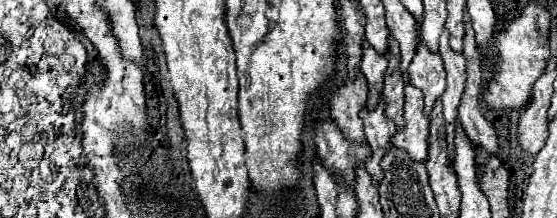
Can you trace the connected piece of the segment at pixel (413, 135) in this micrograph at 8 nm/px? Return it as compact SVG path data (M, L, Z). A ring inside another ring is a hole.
M406 85L404 95L406 95L406 103L404 103L406 127L392 137L392 145L398 149L404 149L414 161L426 163L430 123L428 123L428 117L424 115L424 97L420 89L416 89L414 85Z

